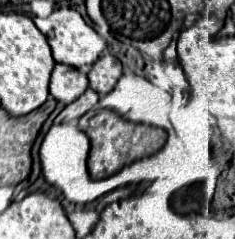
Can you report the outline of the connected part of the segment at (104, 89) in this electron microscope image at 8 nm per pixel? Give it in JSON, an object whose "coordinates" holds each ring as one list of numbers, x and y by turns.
{"coordinates":[[104,54,92,66,92,70,88,72,90,88,96,90,100,96,104,96,104,94,108,94,116,86,116,82,118,82,120,76,122,76,122,64,120,64,120,60,116,56,112,56,112,54]]}

